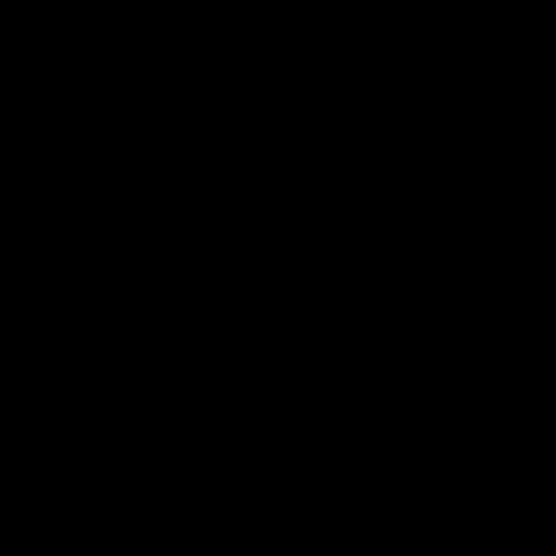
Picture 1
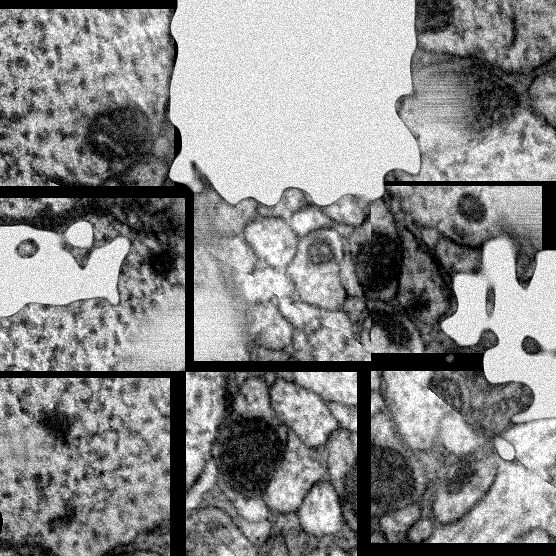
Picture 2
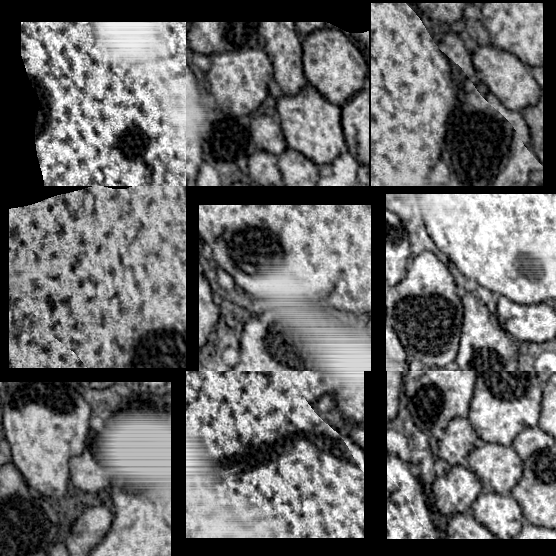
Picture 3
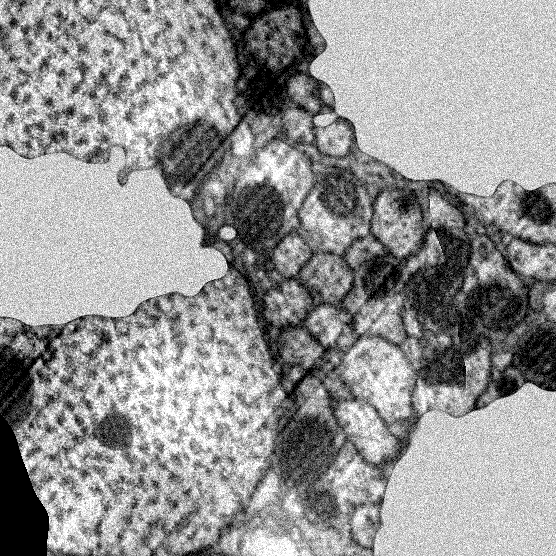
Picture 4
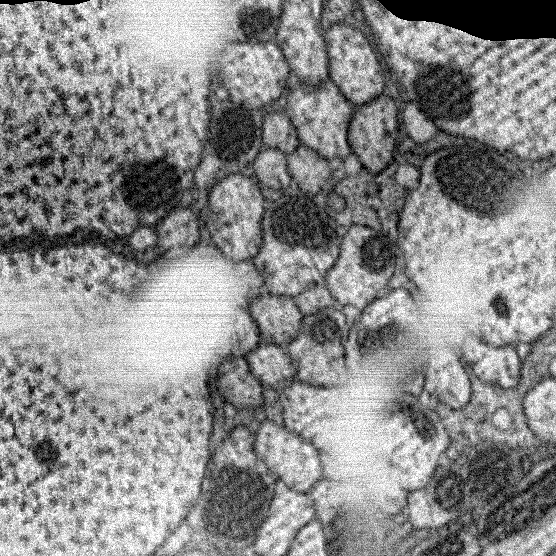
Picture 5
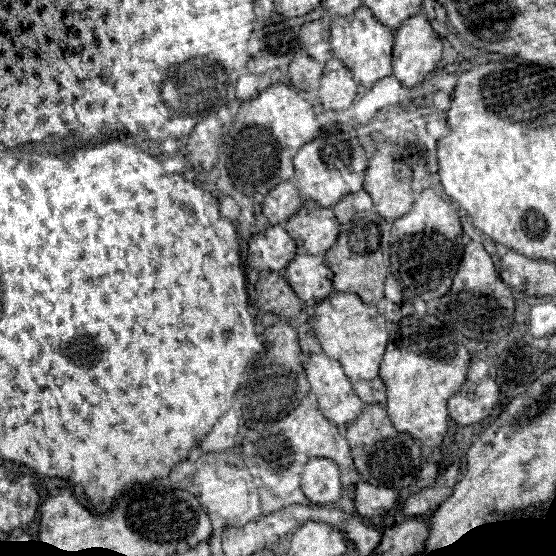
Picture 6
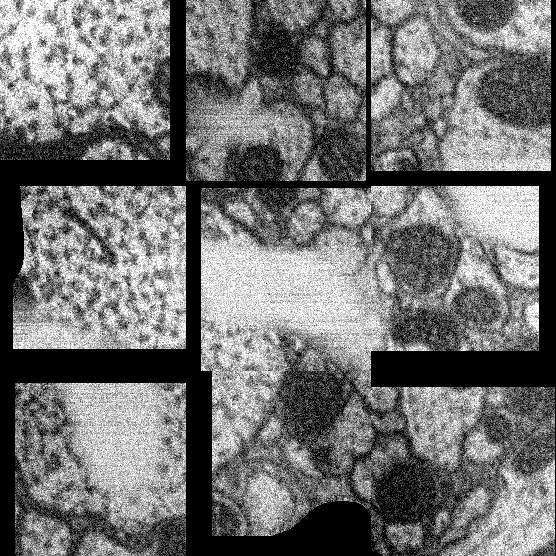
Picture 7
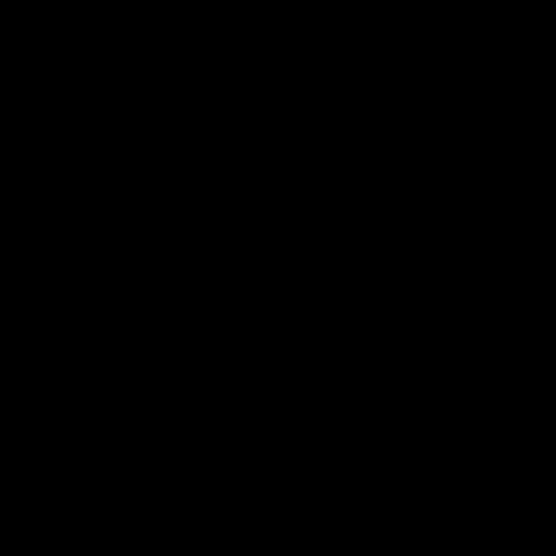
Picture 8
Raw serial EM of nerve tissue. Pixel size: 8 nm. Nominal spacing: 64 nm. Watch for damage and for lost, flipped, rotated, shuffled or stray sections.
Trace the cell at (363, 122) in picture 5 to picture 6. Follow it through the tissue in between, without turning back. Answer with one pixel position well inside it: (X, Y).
(417, 50)

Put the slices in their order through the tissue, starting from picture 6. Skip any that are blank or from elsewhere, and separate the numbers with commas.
6, 4, 7, 3, 2, 5

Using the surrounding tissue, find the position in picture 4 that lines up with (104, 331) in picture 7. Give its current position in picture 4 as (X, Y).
(105, 406)

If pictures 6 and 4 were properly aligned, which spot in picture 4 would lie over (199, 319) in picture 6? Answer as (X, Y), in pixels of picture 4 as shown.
(228, 385)

